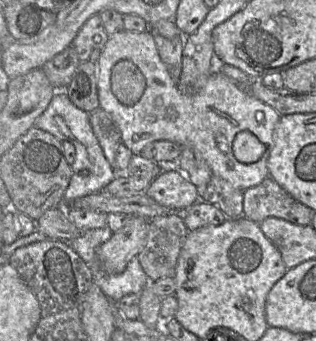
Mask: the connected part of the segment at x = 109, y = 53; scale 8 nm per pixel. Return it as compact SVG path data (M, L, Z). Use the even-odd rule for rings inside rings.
M150 28L143 32L122 30L109 36L97 60L97 92L99 107L110 114L121 133L121 142L134 155L140 154L151 142L167 140L197 149L208 164L212 175L228 181L241 191L257 186L269 176L268 159L274 145L274 130L281 115L272 106L259 100L219 71L212 72L199 91L183 92L160 59ZM157 98L161 98L161 105L156 104ZM243 130L251 131L266 146L261 158L254 163L242 163L234 156L233 141L237 133Z

